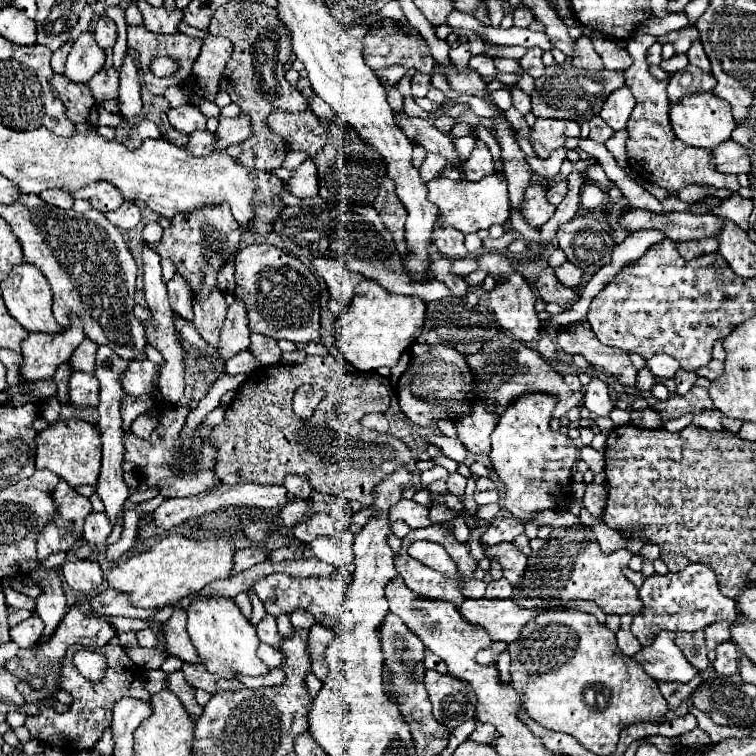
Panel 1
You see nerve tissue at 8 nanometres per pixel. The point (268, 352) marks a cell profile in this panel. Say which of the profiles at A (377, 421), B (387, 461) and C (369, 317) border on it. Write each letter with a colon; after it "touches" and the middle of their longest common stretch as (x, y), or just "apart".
A: apart
B: touches (271, 364)
C: apart

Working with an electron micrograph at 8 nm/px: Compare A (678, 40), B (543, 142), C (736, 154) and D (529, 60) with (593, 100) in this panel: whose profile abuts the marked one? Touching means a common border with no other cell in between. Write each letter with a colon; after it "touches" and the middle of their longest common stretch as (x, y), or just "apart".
A: apart
B: touches (560, 118)
C: apart
D: touches (542, 75)

